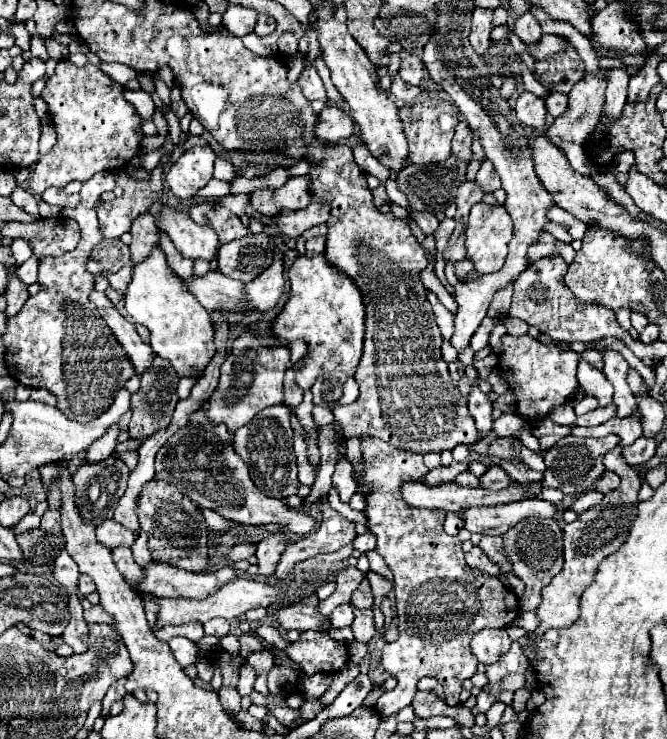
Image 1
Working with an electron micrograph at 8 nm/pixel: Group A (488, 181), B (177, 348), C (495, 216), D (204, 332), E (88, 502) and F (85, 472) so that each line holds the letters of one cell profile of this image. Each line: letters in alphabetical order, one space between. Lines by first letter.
A
B D
C
E F

